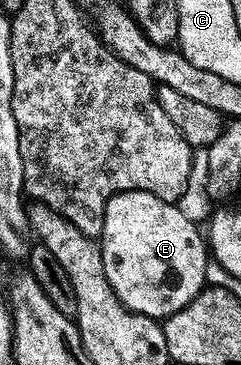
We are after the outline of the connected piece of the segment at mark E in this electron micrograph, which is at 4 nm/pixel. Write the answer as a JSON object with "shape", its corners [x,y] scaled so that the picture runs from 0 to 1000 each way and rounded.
{"shape":[[[502,526],[448,551],[415,649],[432,751],[519,844],[672,882],[693,866],[780,838],[780,827],[797,827],[797,816],[859,786],[863,668],[842,638],[838,647],[822,638],[822,619],[755,584],[734,556],[668,548],[627,526]]]}

